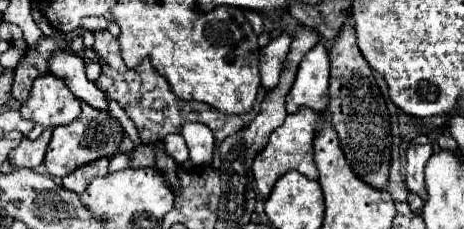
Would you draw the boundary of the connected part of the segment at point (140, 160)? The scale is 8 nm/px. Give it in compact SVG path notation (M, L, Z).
M137 145L133 151L133 159L131 159L131 167L155 167L155 157L153 157L153 149L149 145Z

